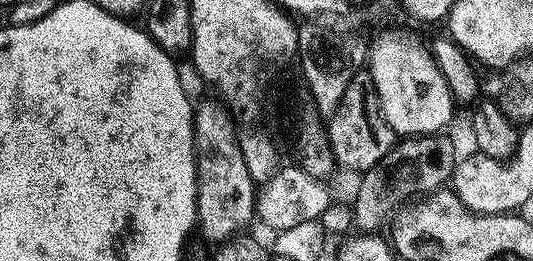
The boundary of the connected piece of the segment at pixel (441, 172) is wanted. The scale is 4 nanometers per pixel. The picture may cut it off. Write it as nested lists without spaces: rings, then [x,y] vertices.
[[[437,132],[434,134],[418,134],[415,136],[404,136],[393,145],[390,152],[386,152],[386,156],[378,166],[363,171],[360,187],[356,190],[356,202],[354,201],[354,209],[356,212],[355,227],[362,232],[376,232],[381,228],[380,221],[387,219],[390,212],[384,208],[384,198],[380,198],[384,194],[384,190],[380,190],[380,186],[384,186],[384,182],[389,182],[388,178],[384,178],[384,174],[380,174],[380,166],[382,168],[391,167],[392,170],[400,170],[400,166],[404,166],[404,170],[416,170],[416,174],[420,174],[420,189],[422,192],[432,192],[437,188],[443,187],[445,183],[451,179],[452,174],[456,170],[458,161],[458,153],[456,154],[456,146],[447,138],[447,133]]]

